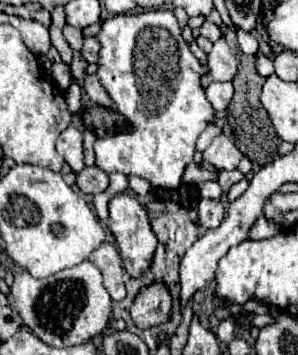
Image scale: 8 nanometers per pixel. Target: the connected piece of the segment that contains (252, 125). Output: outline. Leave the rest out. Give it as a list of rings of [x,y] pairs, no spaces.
[[[238,54],[238,72],[236,72],[232,84],[234,84],[234,90],[236,92],[234,92],[232,100],[230,100],[230,106],[226,108],[226,118],[228,118],[228,124],[230,124],[232,134],[236,138],[236,146],[254,164],[266,166],[266,164],[274,162],[274,158],[278,158],[278,144],[282,140],[278,138],[276,130],[272,128],[272,122],[268,118],[268,112],[260,104],[260,92],[262,92],[264,78],[254,70],[254,58],[252,56]]]

